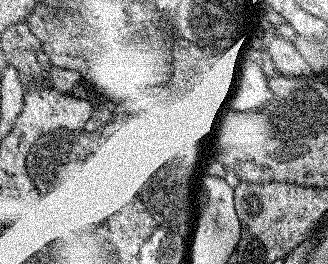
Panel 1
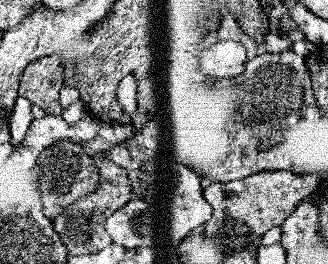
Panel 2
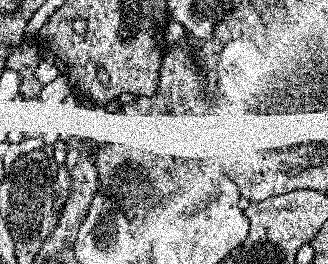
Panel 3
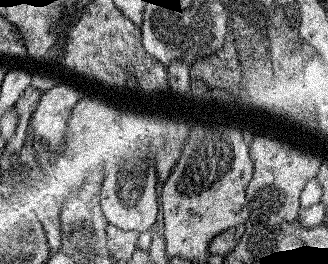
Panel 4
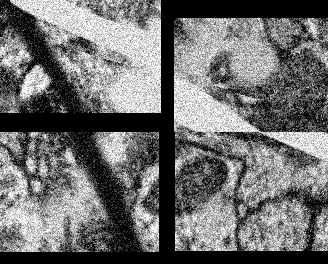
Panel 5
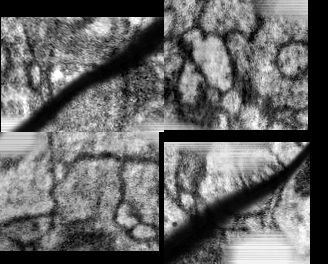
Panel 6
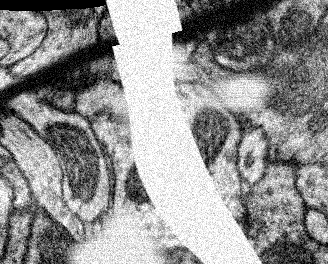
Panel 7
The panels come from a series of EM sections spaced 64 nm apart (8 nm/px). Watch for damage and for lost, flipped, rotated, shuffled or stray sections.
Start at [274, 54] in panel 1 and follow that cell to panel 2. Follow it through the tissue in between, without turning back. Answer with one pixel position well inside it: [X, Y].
[277, 44]

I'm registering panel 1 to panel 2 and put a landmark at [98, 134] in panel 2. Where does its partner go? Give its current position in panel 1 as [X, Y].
[93, 112]

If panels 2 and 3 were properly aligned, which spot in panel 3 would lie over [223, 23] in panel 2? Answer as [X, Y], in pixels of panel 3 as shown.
[241, 14]

